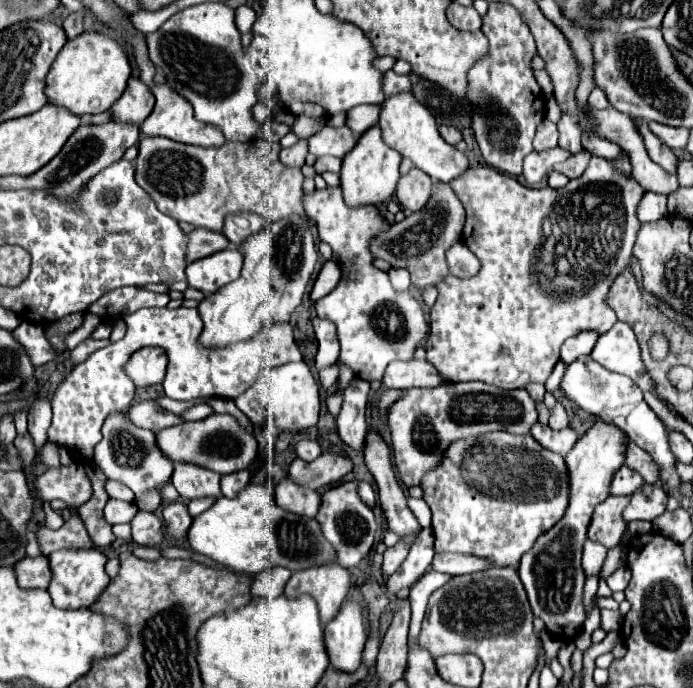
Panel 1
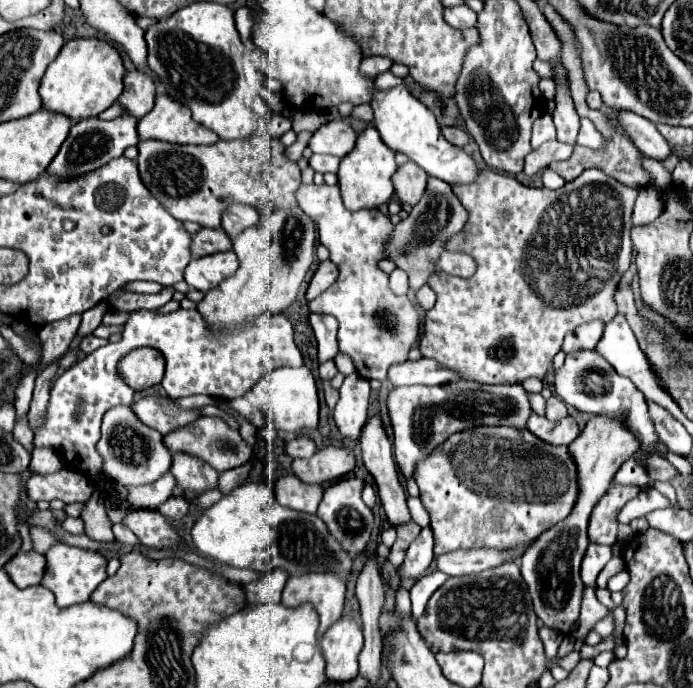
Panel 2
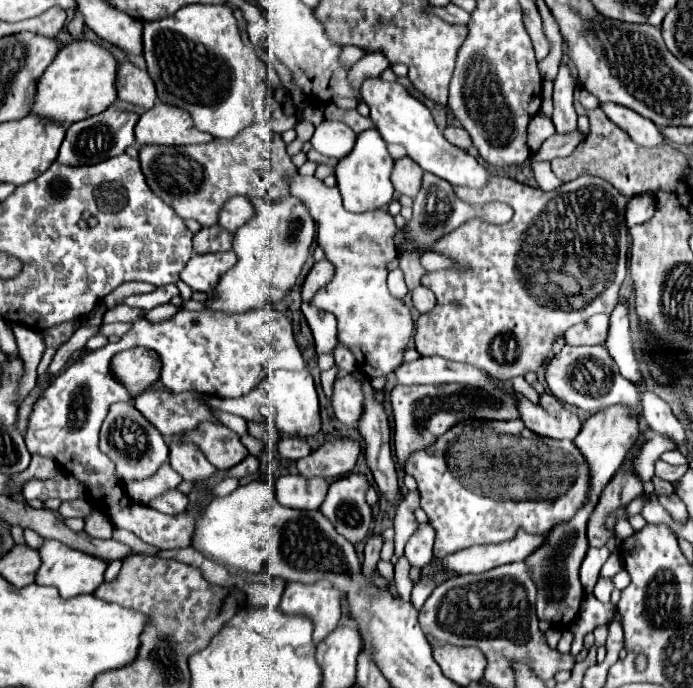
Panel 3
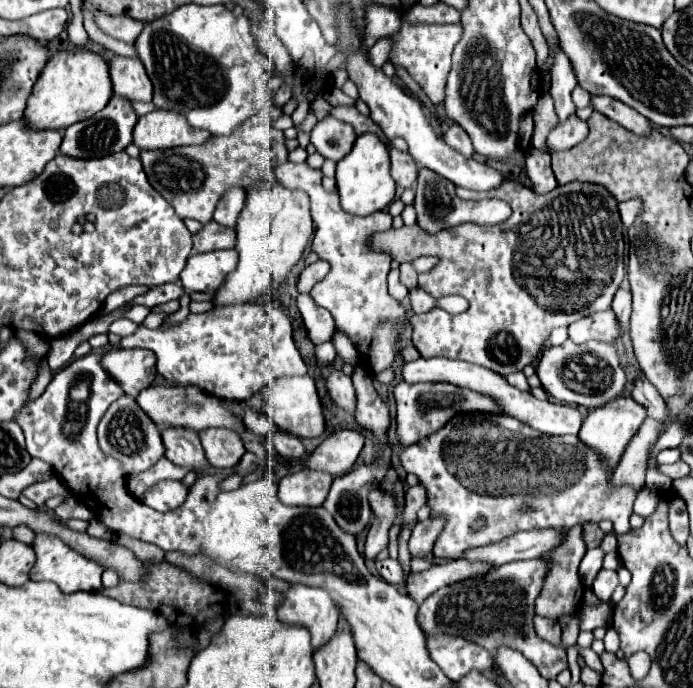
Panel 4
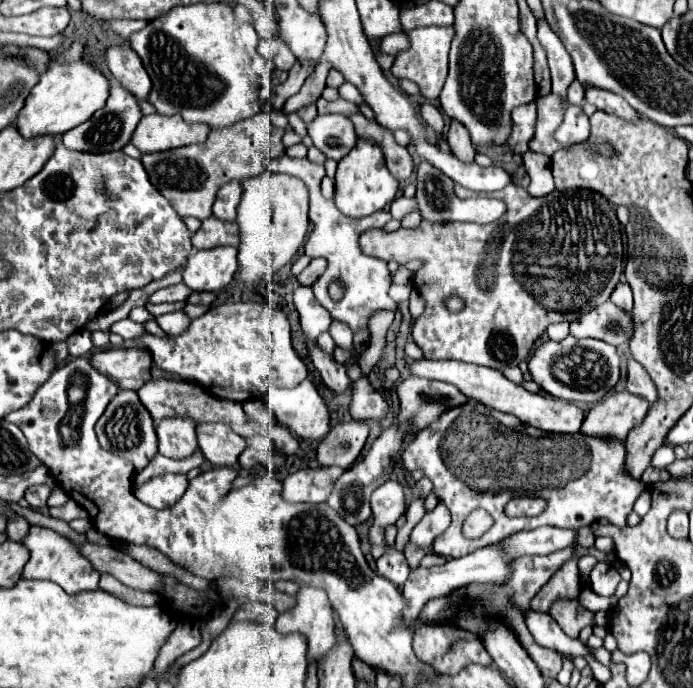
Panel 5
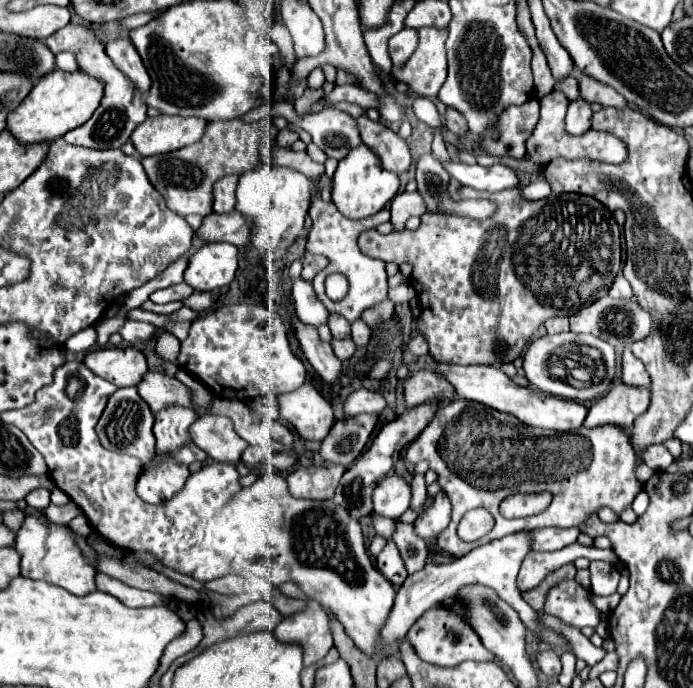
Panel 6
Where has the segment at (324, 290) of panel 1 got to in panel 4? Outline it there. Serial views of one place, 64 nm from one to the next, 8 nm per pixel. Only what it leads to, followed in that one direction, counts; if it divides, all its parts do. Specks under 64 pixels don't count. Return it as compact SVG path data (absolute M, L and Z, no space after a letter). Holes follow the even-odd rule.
M318 260L318 262L306 266L306 268L302 270L302 274L298 276L298 284L296 284L298 290L300 290L302 294L308 294L308 292L312 290L312 286L314 286L316 282L320 282L320 280L328 274L328 270L330 270L330 264L328 264L326 260Z

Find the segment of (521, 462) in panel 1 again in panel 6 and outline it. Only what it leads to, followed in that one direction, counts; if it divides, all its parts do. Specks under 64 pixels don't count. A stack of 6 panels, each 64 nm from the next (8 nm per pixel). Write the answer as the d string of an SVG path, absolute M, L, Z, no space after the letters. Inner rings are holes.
M458 398L438 408L434 420L408 446L406 460L412 464L428 460L430 468L438 474L440 488L452 502L452 520L448 528L440 532L436 546L458 558L476 546L512 532L546 526L580 526L584 518L590 512L598 512L600 506L610 506L620 514L642 490L642 484L634 476L636 450L628 440L628 432L628 428L620 426L582 426L572 432L552 432L526 426L512 414L498 412L480 402ZM524 490L552 492L552 504L536 516L520 520L502 518L498 512L500 502ZM472 508L486 508L494 516L496 526L476 542L462 542L456 534L456 526L464 512Z

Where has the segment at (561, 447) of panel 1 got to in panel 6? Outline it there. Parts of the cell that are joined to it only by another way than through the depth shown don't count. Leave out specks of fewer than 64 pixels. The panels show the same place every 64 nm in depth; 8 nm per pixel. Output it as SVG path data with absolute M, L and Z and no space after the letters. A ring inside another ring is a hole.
M440 364L438 370L448 378L448 382L456 388L456 394L464 400L476 400L480 404L486 404L490 408L496 408L500 412L512 414L518 420L522 420L528 426L538 426L538 428L548 428L548 430L556 430L556 432L570 432L576 430L584 424L586 418L586 406L572 402L572 400L564 400L564 398L556 398L556 396L548 396L542 394L538 390L532 388L524 388L518 386L516 382L512 382L500 368L496 366L456 366L456 364Z

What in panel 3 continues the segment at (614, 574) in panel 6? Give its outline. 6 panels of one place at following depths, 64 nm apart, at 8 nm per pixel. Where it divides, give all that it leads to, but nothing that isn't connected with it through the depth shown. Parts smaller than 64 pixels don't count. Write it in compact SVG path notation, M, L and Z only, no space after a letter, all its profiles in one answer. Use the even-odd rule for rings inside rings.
M600 578L594 586L594 596L600 600L600 602L610 602L610 592L614 590L614 584L612 584L612 578Z

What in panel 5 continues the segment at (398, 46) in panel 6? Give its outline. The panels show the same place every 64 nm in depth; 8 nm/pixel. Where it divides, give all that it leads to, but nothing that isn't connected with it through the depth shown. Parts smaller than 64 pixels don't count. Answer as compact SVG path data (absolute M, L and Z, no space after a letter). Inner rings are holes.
M404 32L390 34L390 36L384 36L380 40L380 50L386 52L386 54L396 56L396 52L402 52L404 48L408 48L408 36Z

